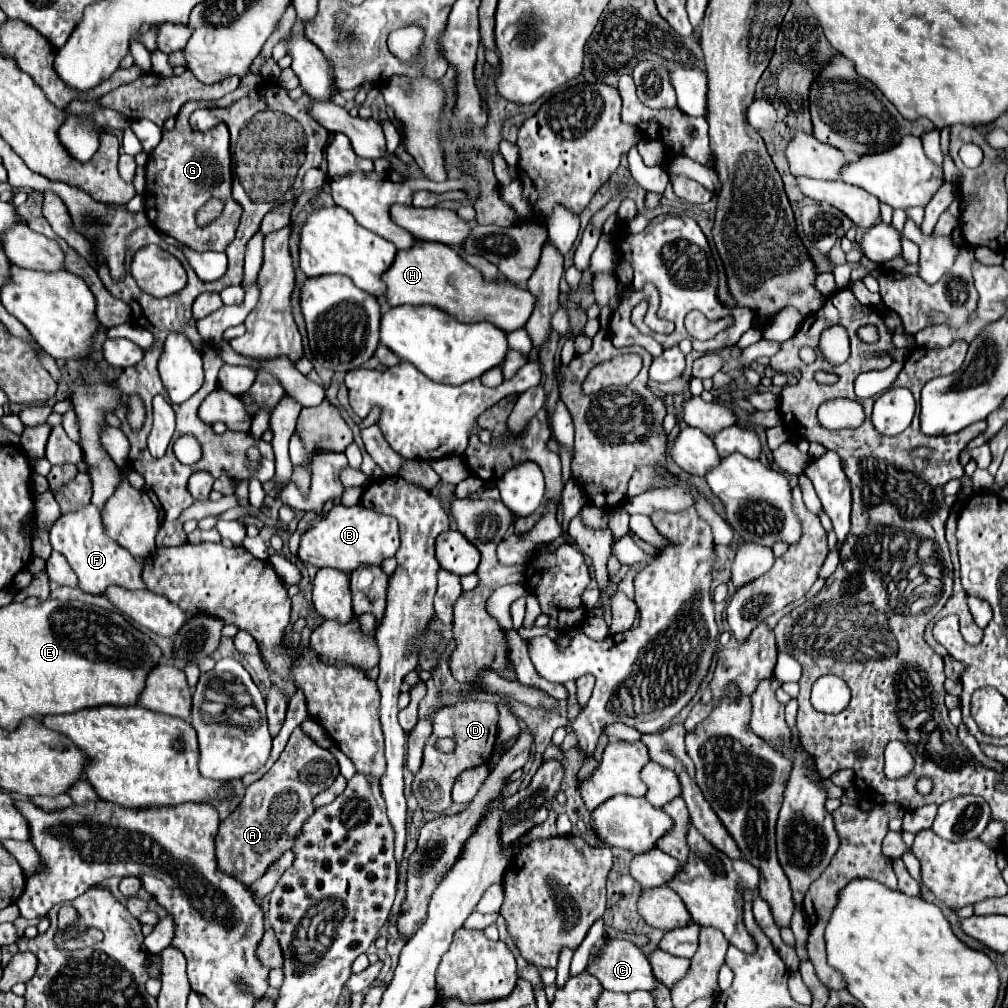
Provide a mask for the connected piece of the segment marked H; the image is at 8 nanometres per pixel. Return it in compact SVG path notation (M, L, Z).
M417 243L407 251L399 251L395 263L389 271L385 271L383 281L387 285L387 303L389 305L433 305L459 321L475 323L489 321L501 327L505 333L517 331L525 327L529 315L533 313L533 293L527 289L509 283L507 279L483 279L481 271L471 267L465 259L461 259L449 245L441 243Z

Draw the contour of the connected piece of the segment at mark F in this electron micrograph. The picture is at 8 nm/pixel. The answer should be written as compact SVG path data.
M85 505L75 513L61 515L51 527L51 547L65 555L71 569L77 573L79 589L83 593L105 595L107 587L111 585L129 591L147 589L141 579L141 563L129 551L125 551L121 545L117 545L113 539L105 535L101 511L95 505Z

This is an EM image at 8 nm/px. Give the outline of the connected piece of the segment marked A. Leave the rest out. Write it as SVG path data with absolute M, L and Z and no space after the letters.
M295 729L287 741L287 747L275 761L275 765L259 781L255 781L253 785L247 787L247 793L245 793L243 801L239 803L239 807L225 821L221 821L219 833L215 837L219 869L223 873L239 879L245 885L251 885L253 881L257 881L267 871L269 863L277 861L287 849L293 847L293 839L297 839L297 835L301 833L305 819L309 819L309 815L313 815L313 809L315 809L313 797L317 793L321 793L323 789L327 789L335 781L337 775L339 775L339 765L337 765L335 757L327 749L321 749L315 741L311 741L301 729Z

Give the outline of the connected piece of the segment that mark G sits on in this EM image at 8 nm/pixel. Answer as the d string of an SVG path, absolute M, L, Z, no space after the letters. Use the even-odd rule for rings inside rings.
M249 73L235 93L225 95L219 101L189 101L181 107L177 115L175 129L163 131L161 143L155 147L155 165L153 151L145 165L145 215L157 231L175 237L181 243L187 243L197 253L203 251L225 251L227 245L235 239L235 231L241 219L241 205L231 199L231 153L229 153L229 131L225 123L219 123L215 129L207 133L191 131L189 115L199 107L229 107L237 99L245 97L251 89L261 83L259 75ZM207 197L221 197L225 201L225 211L219 219L215 219L207 227L199 227L195 221L197 209L207 201Z

